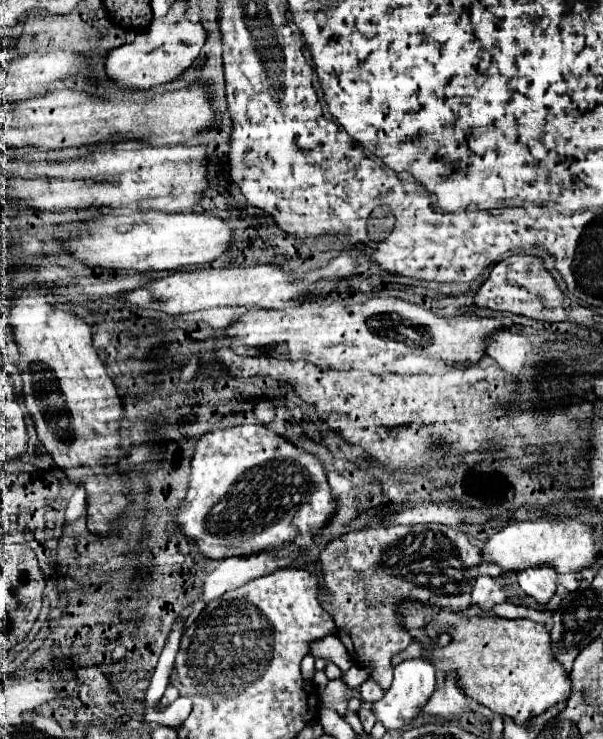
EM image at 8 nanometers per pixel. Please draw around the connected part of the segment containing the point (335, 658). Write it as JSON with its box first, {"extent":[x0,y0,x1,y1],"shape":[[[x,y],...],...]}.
{"extent":[310,634,354,672],"shape":[[[328,634],[328,638],[320,638],[310,646],[312,656],[322,656],[326,660],[332,660],[342,672],[346,672],[354,662],[348,658],[348,652],[344,650],[344,644],[338,640],[338,636]]]}

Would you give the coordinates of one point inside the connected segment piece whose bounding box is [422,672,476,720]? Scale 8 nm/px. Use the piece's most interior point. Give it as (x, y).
(449, 702)

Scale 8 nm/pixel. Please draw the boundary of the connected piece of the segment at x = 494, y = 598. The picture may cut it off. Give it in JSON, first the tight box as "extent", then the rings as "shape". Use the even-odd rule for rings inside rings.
{"extent":[470,576,508,614],"shape":[[[478,576],[474,580],[470,596],[472,596],[472,606],[478,606],[484,614],[492,614],[492,608],[496,604],[508,602],[504,588],[492,576]]]}

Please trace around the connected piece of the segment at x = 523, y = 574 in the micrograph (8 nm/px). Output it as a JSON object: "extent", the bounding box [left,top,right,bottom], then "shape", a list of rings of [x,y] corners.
{"extent":[518,566,556,604],"shape":[[[532,566],[518,572],[518,584],[536,602],[546,604],[556,592],[556,576],[554,566]]]}

